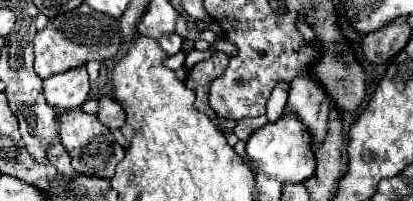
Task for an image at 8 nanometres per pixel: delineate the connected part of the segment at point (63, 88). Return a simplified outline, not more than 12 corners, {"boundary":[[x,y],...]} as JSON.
{"boundary":[[86,67],[44,81],[46,103],[78,109],[90,95]]}

